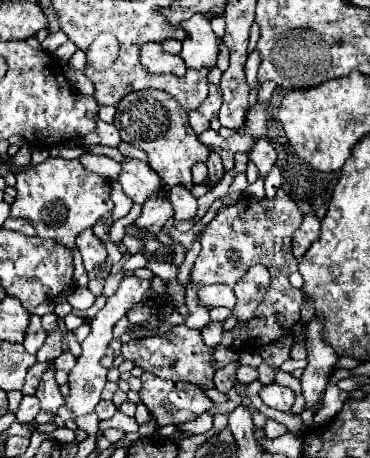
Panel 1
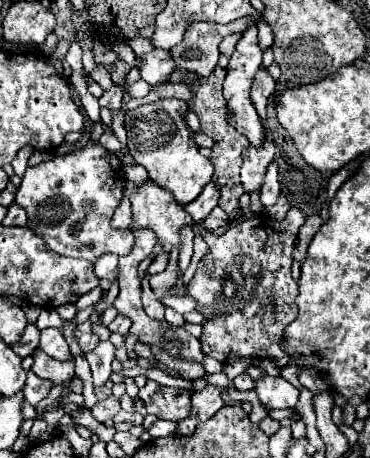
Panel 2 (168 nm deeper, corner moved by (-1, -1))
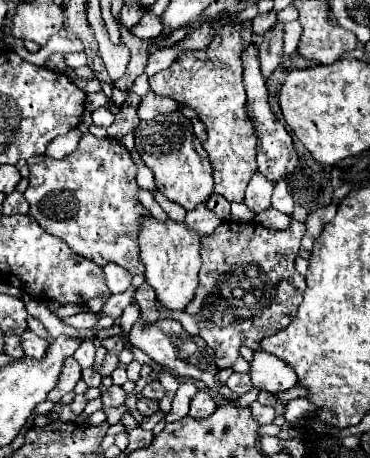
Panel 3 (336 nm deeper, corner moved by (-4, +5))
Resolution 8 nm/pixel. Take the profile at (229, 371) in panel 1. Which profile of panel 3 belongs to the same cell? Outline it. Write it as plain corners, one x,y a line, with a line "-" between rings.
199,391
190,403
189,415
196,418
205,418
216,410
215,401
205,391

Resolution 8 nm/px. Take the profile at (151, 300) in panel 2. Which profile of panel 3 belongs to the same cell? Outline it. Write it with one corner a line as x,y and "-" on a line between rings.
156,300
156,310
160,312
161,319
172,318
174,320
177,320
182,324
183,328
189,334
192,334
192,336
198,335
198,323
191,315
187,314
186,312
178,312
166,309
163,306
160,306
160,302
158,302
158,300

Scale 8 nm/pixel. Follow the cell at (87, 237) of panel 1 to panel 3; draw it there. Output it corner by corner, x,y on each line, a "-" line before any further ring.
114,262
104,266
104,274
106,274
106,284
112,294
124,292
132,284
132,276
128,274
128,270
124,270
122,266
116,266

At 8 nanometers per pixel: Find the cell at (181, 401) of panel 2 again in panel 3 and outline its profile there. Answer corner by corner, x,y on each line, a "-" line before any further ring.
152,380
152,382
148,382
148,384
144,386
142,394
144,394
146,398
152,398
152,400
162,400
162,398
166,396
166,390
164,390
164,386
162,386
158,380

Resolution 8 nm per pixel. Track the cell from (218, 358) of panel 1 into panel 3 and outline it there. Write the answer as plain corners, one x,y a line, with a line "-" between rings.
184,380
180,384
180,388
176,390
174,394
174,400
172,400
172,410
164,416
166,422
174,422
174,420
180,420
188,414
188,408
190,408
190,400
194,398
194,394
198,392
196,384
192,380

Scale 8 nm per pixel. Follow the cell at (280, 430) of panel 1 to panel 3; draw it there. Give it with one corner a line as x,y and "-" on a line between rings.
252,402
252,404
250,404
250,410
252,410
252,416
254,416
260,424
272,424
272,420
276,418
274,408
262,406
260,402

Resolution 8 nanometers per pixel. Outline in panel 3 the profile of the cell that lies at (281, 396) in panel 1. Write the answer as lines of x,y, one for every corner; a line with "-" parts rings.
264,350
254,352
254,360
250,362
250,376
252,384
258,390
266,390
272,394
286,392
298,384
296,372
284,360

